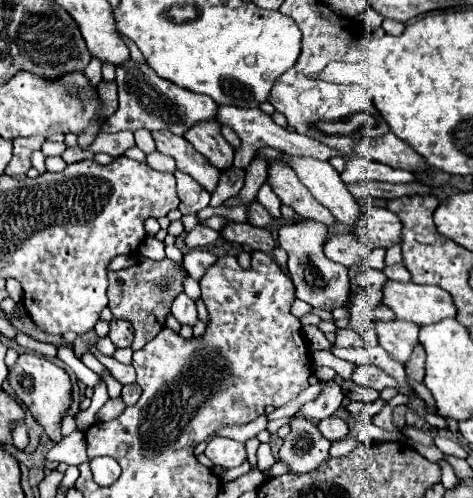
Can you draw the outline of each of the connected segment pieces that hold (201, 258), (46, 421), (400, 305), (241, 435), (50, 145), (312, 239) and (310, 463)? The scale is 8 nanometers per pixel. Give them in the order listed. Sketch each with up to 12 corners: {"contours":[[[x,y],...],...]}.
{"contours":[[[206,249],[184,253],[184,269],[192,279],[200,279],[216,261]],[[22,353],[8,383],[52,441],[70,407],[68,373]],[[388,281],[384,305],[418,327],[456,317],[436,285]],[[266,415],[248,425],[232,425],[218,435],[246,443],[266,429]],[[45,141],[41,151],[46,158],[61,155],[64,142]],[[280,221],[296,297],[326,311],[350,295],[348,269],[324,255],[328,227]],[[292,417],[280,461],[308,473],[330,459],[318,427]]]}

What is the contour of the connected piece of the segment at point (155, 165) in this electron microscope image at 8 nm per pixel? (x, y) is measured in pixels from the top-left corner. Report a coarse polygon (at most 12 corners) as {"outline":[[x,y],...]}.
{"outline":[[150,153],[146,163],[156,171],[174,173],[174,159]]}

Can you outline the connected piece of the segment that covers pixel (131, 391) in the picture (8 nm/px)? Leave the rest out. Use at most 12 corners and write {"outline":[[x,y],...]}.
{"outline":[[126,385],[122,401],[134,405],[140,399],[140,385]]}

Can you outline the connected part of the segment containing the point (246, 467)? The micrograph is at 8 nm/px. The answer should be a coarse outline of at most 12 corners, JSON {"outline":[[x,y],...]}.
{"outline":[[246,459],[241,466],[226,470],[221,478],[233,481],[250,470]]}

